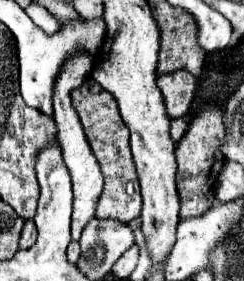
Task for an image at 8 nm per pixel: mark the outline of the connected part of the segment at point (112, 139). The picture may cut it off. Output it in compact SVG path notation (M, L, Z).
M88 78L84 80L82 86L74 88L72 94L72 106L80 116L86 140L102 168L104 174L104 190L98 200L96 216L98 218L114 218L118 222L130 222L140 216L140 184L136 178L136 166L132 160L130 152L130 138L128 138L128 128L118 112L118 104L114 96L104 90L96 80Z

